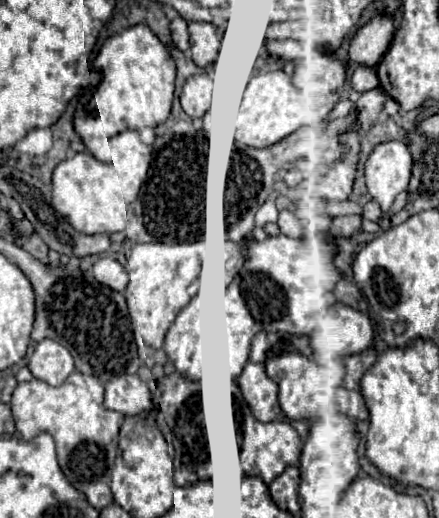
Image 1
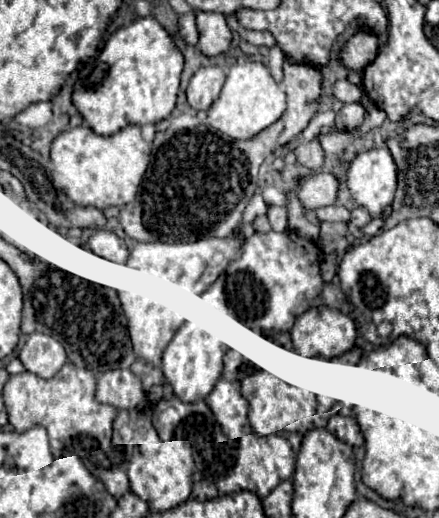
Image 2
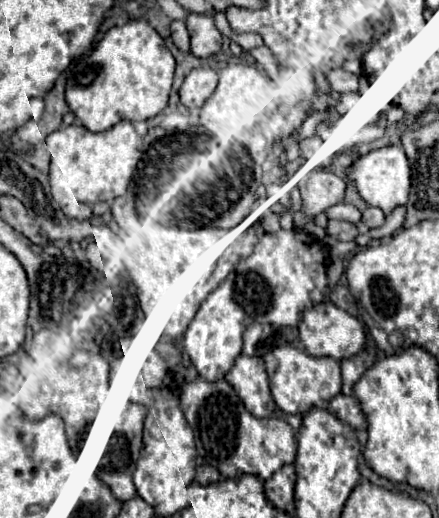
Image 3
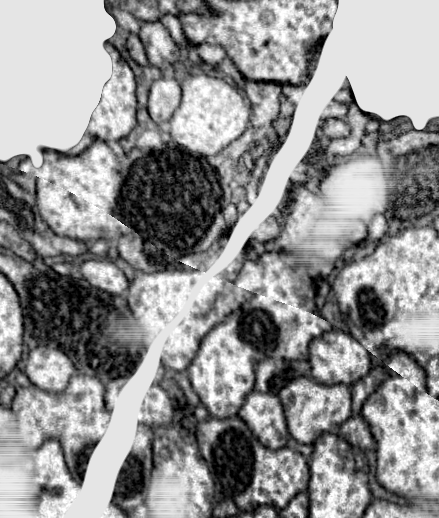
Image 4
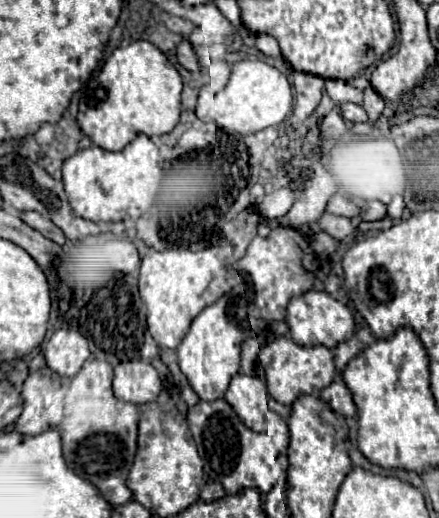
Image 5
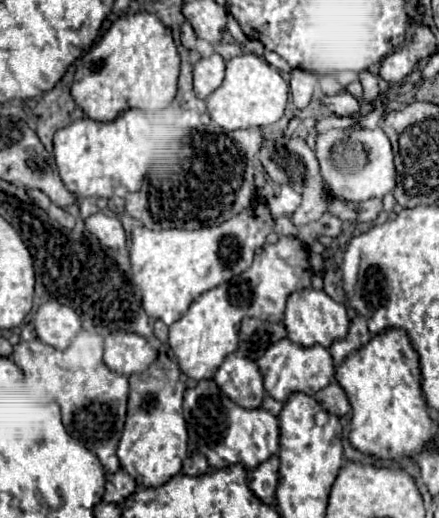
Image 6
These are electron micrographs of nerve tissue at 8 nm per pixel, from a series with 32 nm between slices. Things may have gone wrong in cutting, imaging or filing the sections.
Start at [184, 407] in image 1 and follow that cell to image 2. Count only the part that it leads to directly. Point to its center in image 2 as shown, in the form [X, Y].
[225, 453]

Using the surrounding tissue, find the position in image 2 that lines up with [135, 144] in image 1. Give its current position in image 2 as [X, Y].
[136, 142]

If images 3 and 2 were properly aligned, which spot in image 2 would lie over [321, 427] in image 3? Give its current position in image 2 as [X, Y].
[319, 443]

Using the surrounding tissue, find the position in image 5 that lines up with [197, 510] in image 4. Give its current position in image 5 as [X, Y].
[184, 493]

